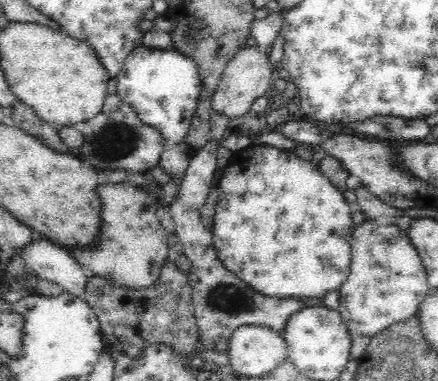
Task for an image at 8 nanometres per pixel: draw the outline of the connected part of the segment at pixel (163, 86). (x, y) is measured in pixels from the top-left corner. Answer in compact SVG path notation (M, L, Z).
M141 45L125 59L123 69L116 75L118 96L133 108L133 111L139 117L143 124L157 130L163 138L163 146L161 155L159 155L159 165L163 172L169 176L167 183L176 190L175 196L179 193L180 183L183 181L187 168L189 167L191 158L195 151L186 141L185 136L188 135L197 106L199 96L202 90L202 79L198 72L198 64L191 57L186 57L175 50L161 50L150 46Z

